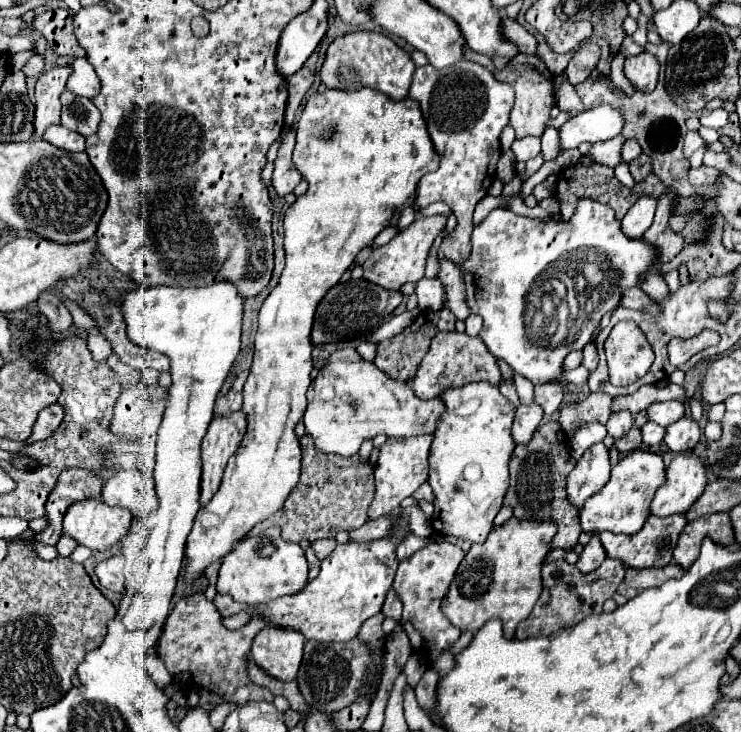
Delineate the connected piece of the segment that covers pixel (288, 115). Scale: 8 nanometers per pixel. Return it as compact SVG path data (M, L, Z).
M303 66L297 74L293 74L293 76L289 76L289 78L285 80L285 82L287 82L287 92L289 92L287 112L285 112L285 122L287 122L287 124L293 122L293 116L295 116L297 108L299 108L299 104L301 104L301 98L303 98L305 92L311 88L313 80L315 80L315 76L313 76L313 72L311 72L307 66Z

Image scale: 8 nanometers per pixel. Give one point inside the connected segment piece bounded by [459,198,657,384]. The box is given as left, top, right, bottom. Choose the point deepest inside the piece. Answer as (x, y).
(515, 260)

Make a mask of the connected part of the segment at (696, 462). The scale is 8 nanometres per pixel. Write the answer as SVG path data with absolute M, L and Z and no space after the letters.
M677 454L665 474L665 484L657 490L649 512L671 516L687 512L707 486L707 470L697 456Z

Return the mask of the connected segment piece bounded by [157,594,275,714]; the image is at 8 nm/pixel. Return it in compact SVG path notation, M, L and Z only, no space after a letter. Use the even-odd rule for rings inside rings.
M191 594L181 598L167 616L163 634L159 638L157 656L163 660L171 676L179 676L185 672L191 674L193 684L189 684L187 690L199 694L197 708L203 708L207 714L211 714L211 710L223 702L235 702L235 704L247 704L251 700L273 702L275 696L267 688L253 684L247 676L249 650L255 634L259 634L263 626L265 622L255 618L239 630L227 630L215 604L209 602L205 594Z

